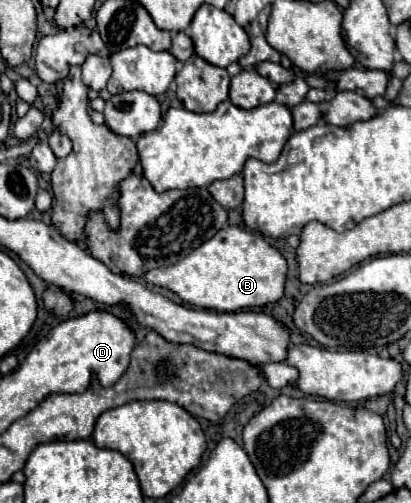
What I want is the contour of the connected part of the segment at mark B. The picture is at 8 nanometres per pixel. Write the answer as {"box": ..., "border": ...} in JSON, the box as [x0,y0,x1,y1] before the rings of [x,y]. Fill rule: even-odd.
{"box":[144,226,286,312],"border":[[[224,226],[216,236],[200,244],[176,264],[152,268],[144,278],[154,286],[172,290],[192,306],[216,312],[240,312],[244,308],[266,306],[282,298],[286,260],[262,236],[240,226]]]}

